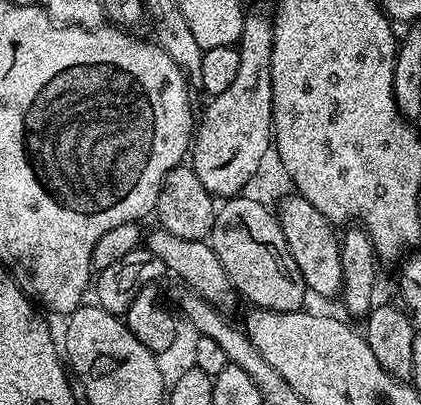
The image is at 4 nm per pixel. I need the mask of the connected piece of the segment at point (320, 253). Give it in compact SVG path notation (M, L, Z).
M297 193L287 194L279 202L277 216L284 239L288 242L296 265L300 267L307 290L320 297L337 298L342 289L343 265L340 263L339 253L341 242L333 224L310 201Z

